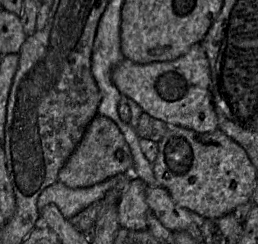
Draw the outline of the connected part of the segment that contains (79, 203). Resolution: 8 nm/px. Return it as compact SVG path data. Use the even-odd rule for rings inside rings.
M120 173L106 183L98 183L92 187L72 189L59 180L45 188L38 197L39 214L42 209L54 204L68 221L90 204L102 199L107 191L115 187L131 173Z

